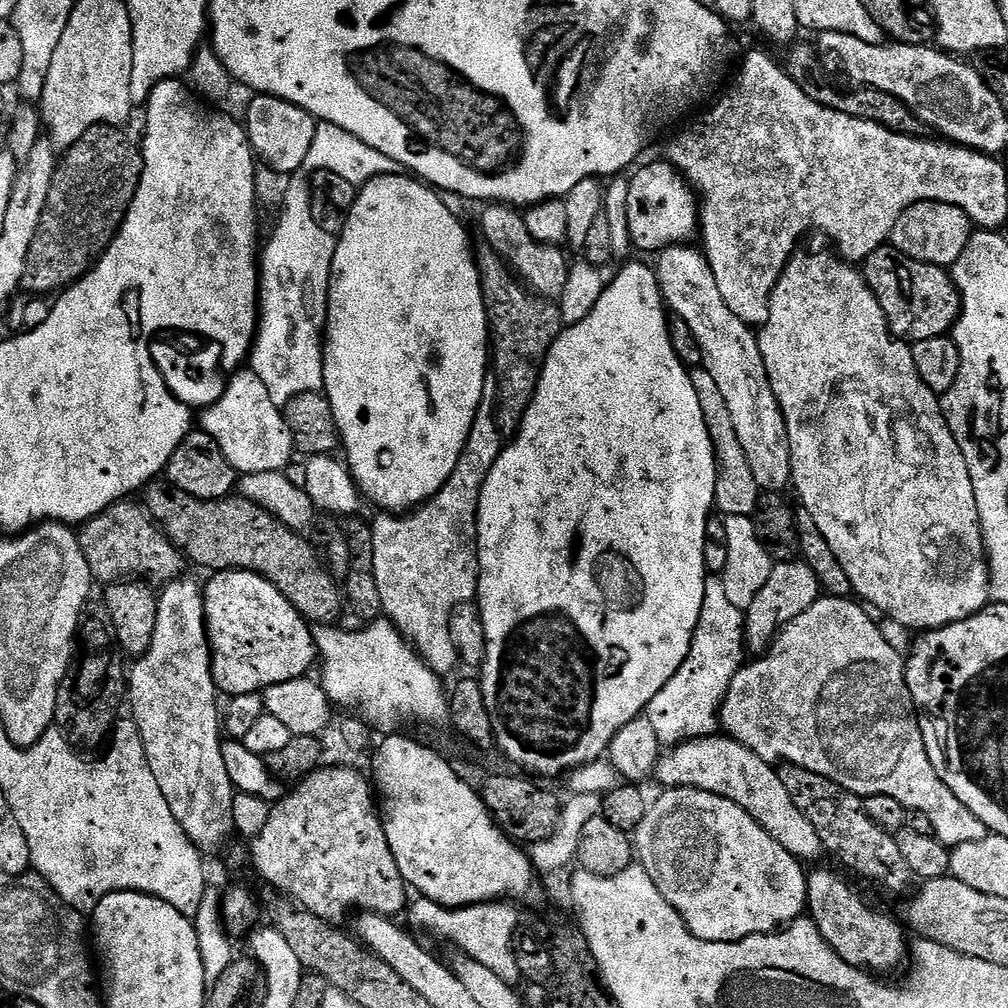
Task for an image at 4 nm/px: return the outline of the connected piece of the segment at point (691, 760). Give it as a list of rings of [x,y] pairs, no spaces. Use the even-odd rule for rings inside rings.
[[[727,734],[700,736],[696,740],[686,740],[683,744],[669,747],[661,751],[660,760],[654,769],[654,780],[670,788],[697,788],[710,794],[718,794],[746,810],[774,842],[781,844],[786,851],[801,862],[809,862],[816,855],[821,855],[822,845],[818,838],[818,830],[794,806],[794,798],[782,786],[779,771],[769,761],[758,758],[754,750],[745,744],[739,744]]]

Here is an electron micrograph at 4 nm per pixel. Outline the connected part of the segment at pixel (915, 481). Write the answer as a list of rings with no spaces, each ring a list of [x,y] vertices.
[[[812,252],[809,256],[797,254],[788,261],[772,291],[766,322],[758,332],[762,362],[766,362],[766,374],[778,398],[790,438],[791,487],[796,488],[799,507],[805,508],[810,518],[814,518],[818,530],[822,530],[826,542],[830,542],[830,550],[834,550],[838,562],[842,562],[842,570],[846,570],[846,578],[850,578],[853,593],[865,605],[873,604],[878,611],[884,612],[880,614],[887,619],[902,622],[902,626],[923,634],[934,628],[962,622],[990,603],[988,558],[978,518],[978,502],[974,502],[974,482],[970,482],[966,458],[962,458],[962,450],[940,409],[941,397],[932,392],[926,382],[922,382],[918,366],[914,366],[911,347],[892,335],[886,314],[865,282],[863,271],[839,255],[831,255],[827,256],[824,252]]]

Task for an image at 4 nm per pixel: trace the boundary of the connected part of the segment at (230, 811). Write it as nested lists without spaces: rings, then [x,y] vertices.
[[[177,578],[163,585],[162,591],[159,593],[156,602],[158,618],[154,626],[154,636],[146,654],[133,663],[136,664],[133,668],[131,665],[130,675],[126,680],[126,696],[129,701],[132,699],[130,718],[138,726],[138,734],[142,734],[142,746],[146,750],[146,762],[150,766],[150,774],[154,774],[155,780],[158,781],[158,787],[161,788],[162,794],[166,798],[166,803],[170,805],[174,818],[178,818],[184,833],[192,839],[197,848],[207,850],[207,848],[218,847],[228,835],[233,835],[236,792],[230,782],[230,774],[226,774],[226,766],[222,762],[222,708],[218,700],[216,704],[218,689],[212,677],[212,649],[208,646],[208,629],[204,626],[204,594],[199,583],[196,585],[194,581],[184,579]]]

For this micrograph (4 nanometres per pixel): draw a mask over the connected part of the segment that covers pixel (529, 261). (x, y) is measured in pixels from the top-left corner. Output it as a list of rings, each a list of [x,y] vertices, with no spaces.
[[[492,202],[485,208],[488,209],[480,216],[480,228],[488,239],[485,240],[487,247],[497,252],[509,269],[537,296],[558,298],[566,287],[570,267],[570,260],[564,257],[565,249],[555,244],[538,242],[538,238],[526,230],[524,217],[515,207]]]

